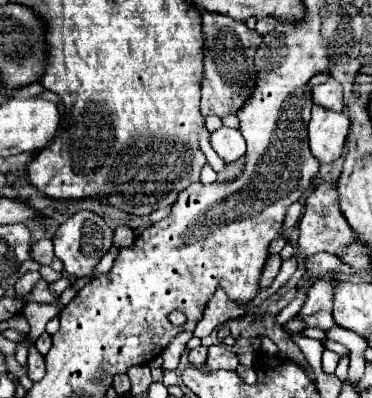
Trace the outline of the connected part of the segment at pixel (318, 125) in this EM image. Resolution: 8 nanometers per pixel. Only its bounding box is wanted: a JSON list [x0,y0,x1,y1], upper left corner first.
[309,105,347,163]

